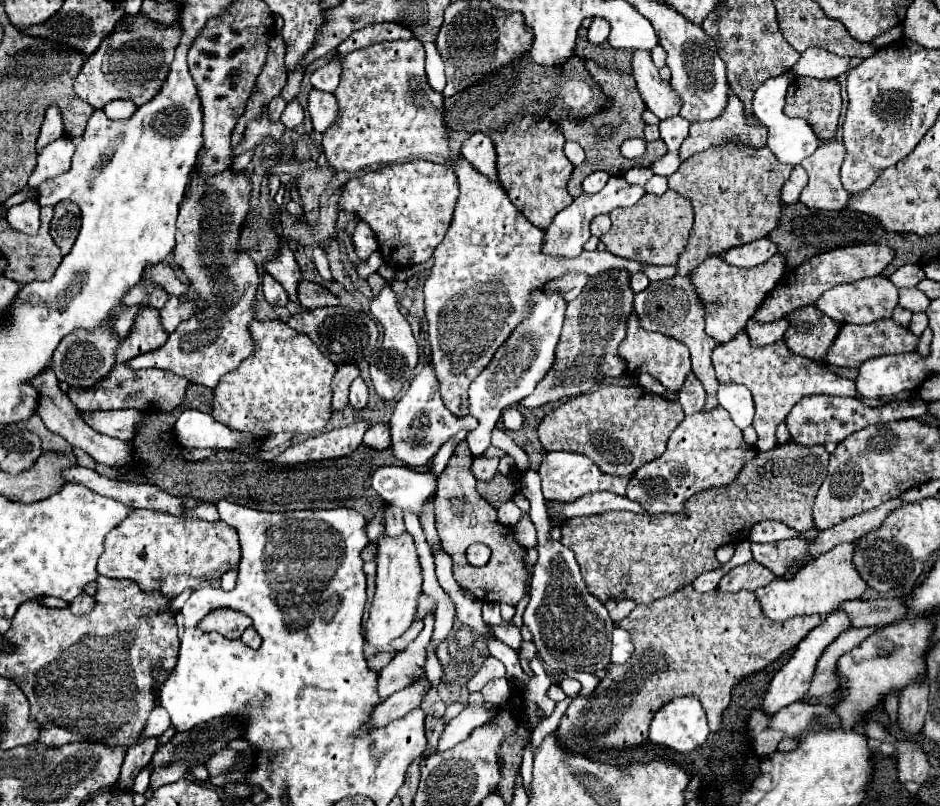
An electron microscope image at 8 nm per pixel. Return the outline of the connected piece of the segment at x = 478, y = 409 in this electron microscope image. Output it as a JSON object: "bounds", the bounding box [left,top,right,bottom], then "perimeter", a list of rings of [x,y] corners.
{"bounds":[467,293,567,457],"perimeter":[[[537,293],[533,299],[531,317],[511,333],[509,341],[505,341],[505,345],[501,345],[501,349],[495,353],[493,361],[471,383],[469,411],[479,421],[477,429],[473,429],[467,435],[467,443],[469,443],[473,457],[483,457],[483,453],[491,445],[491,433],[497,427],[503,411],[511,405],[517,405],[517,401],[521,401],[523,397],[533,393],[533,389],[545,377],[545,373],[549,373],[549,369],[553,369],[555,349],[559,345],[561,325],[563,325],[563,317],[565,317],[565,305],[567,303],[557,295]]]}

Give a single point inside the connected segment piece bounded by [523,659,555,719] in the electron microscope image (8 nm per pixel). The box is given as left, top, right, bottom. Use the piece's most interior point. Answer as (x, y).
(536, 690)

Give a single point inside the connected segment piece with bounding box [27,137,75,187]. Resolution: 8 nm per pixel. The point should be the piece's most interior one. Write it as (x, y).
(55, 159)

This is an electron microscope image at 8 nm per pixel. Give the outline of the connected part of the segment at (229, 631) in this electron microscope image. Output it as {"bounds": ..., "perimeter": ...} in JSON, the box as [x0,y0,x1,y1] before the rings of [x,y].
{"bounds":[197,609,251,639],"perimeter":[[[215,609],[203,617],[197,625],[201,631],[217,631],[227,639],[239,639],[241,633],[251,625],[251,619],[233,609]]]}

